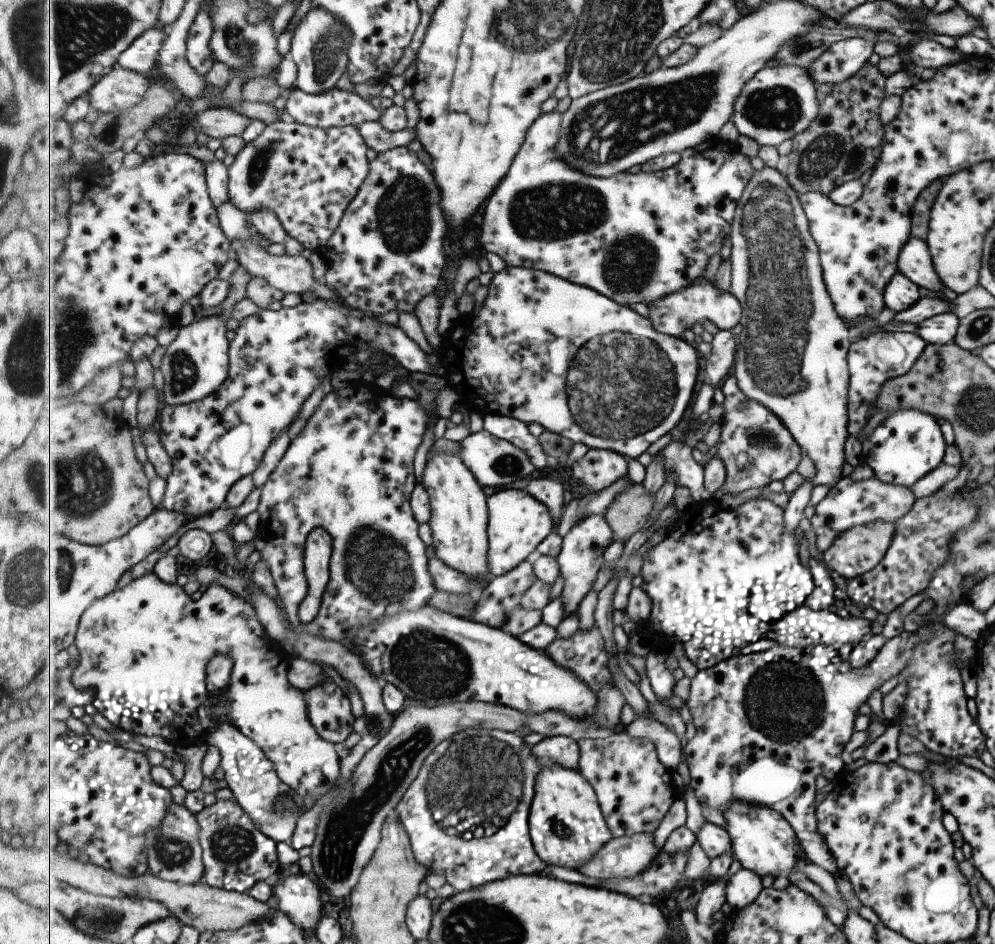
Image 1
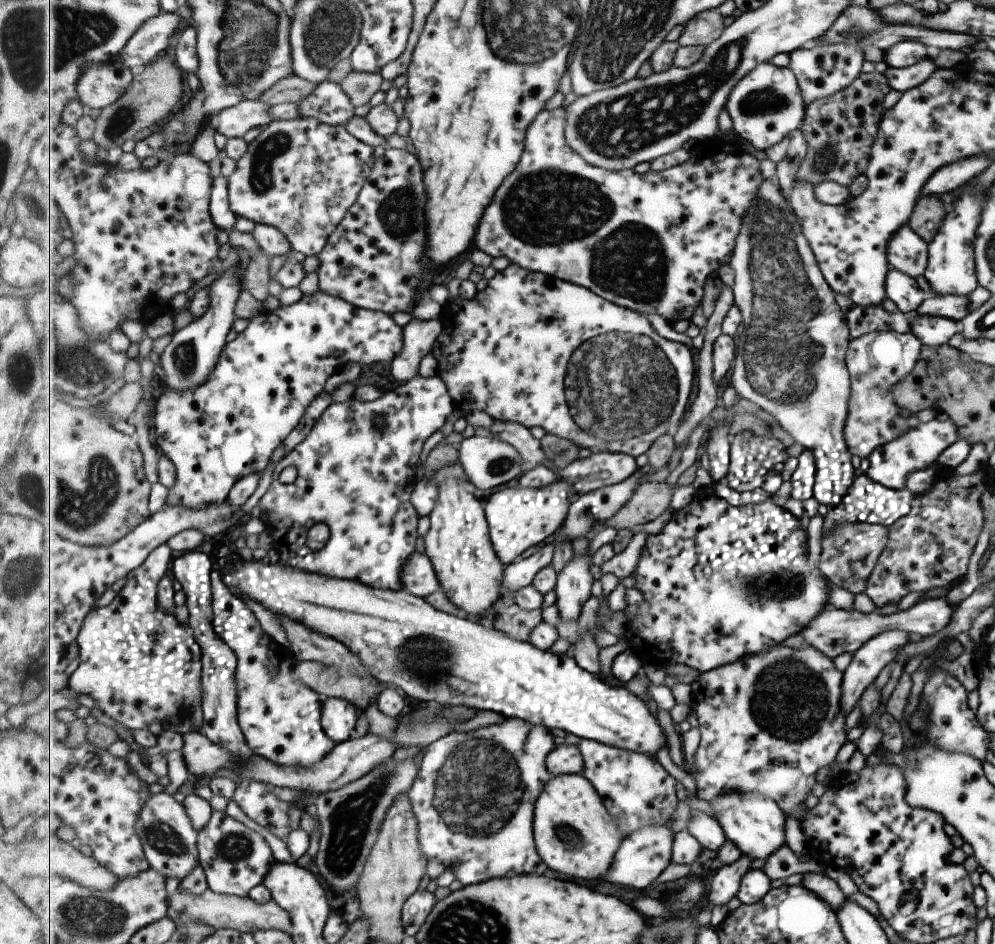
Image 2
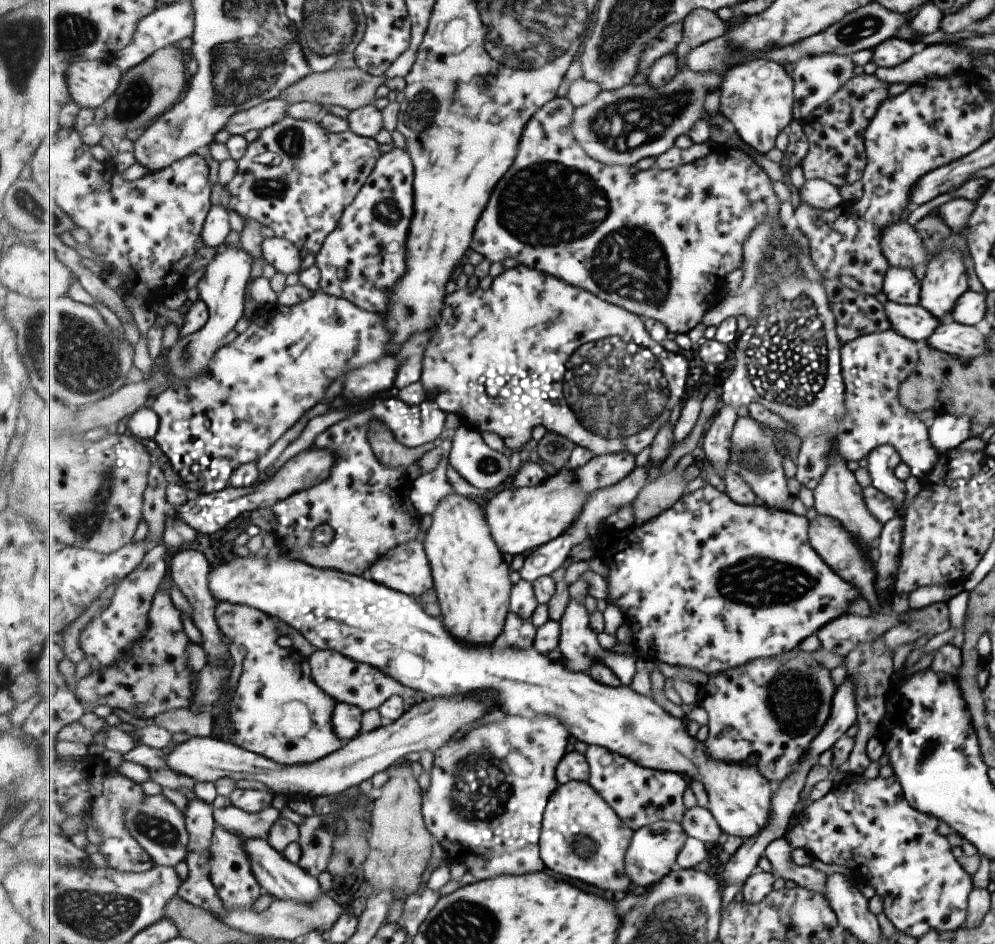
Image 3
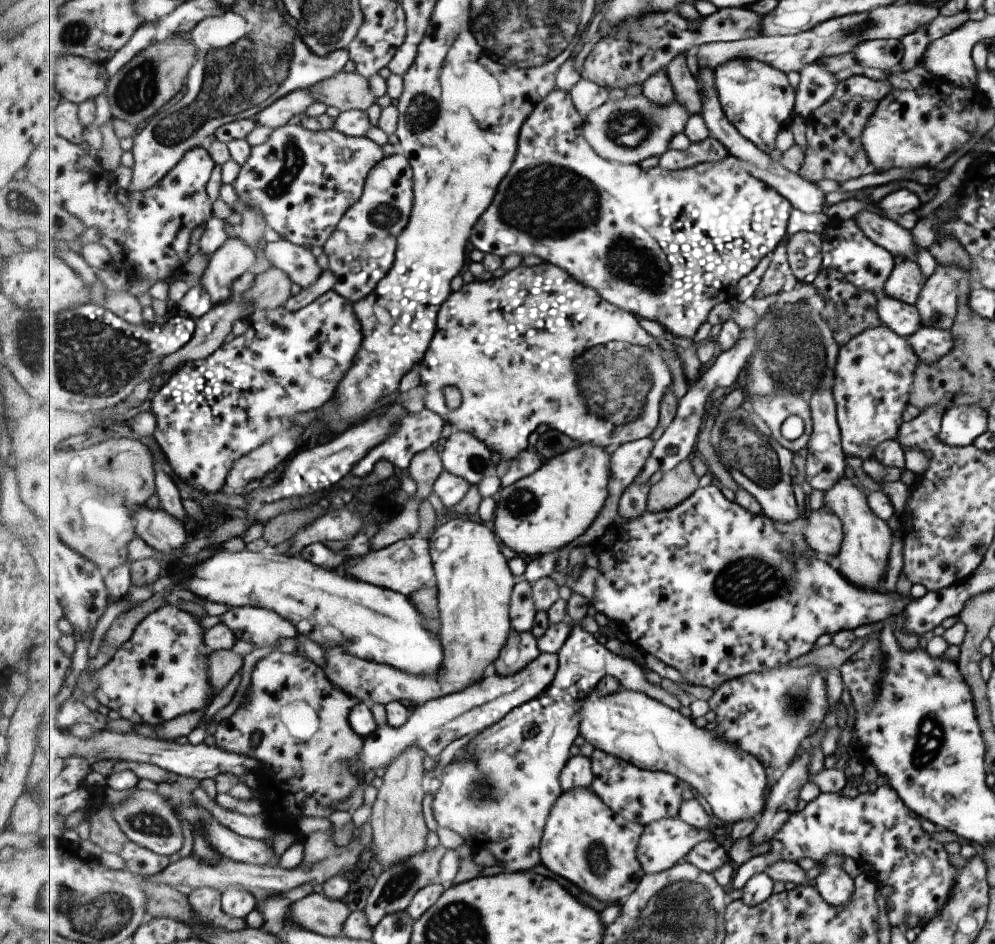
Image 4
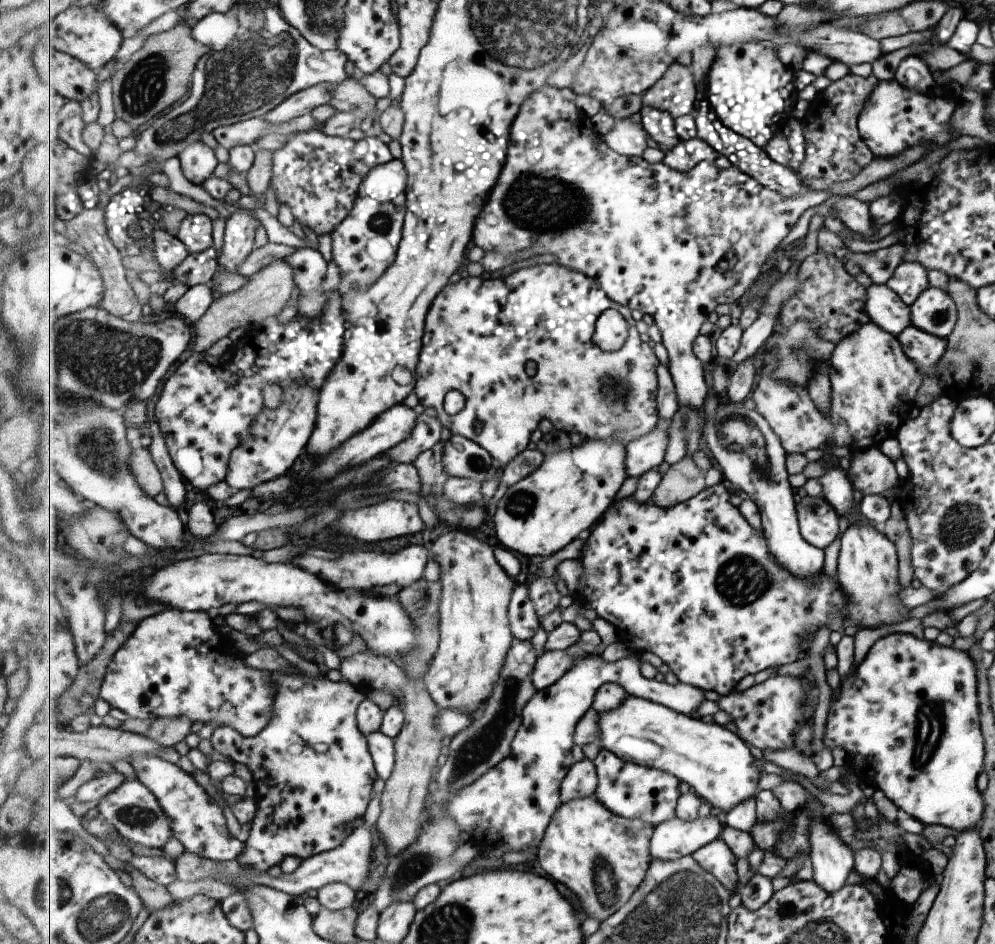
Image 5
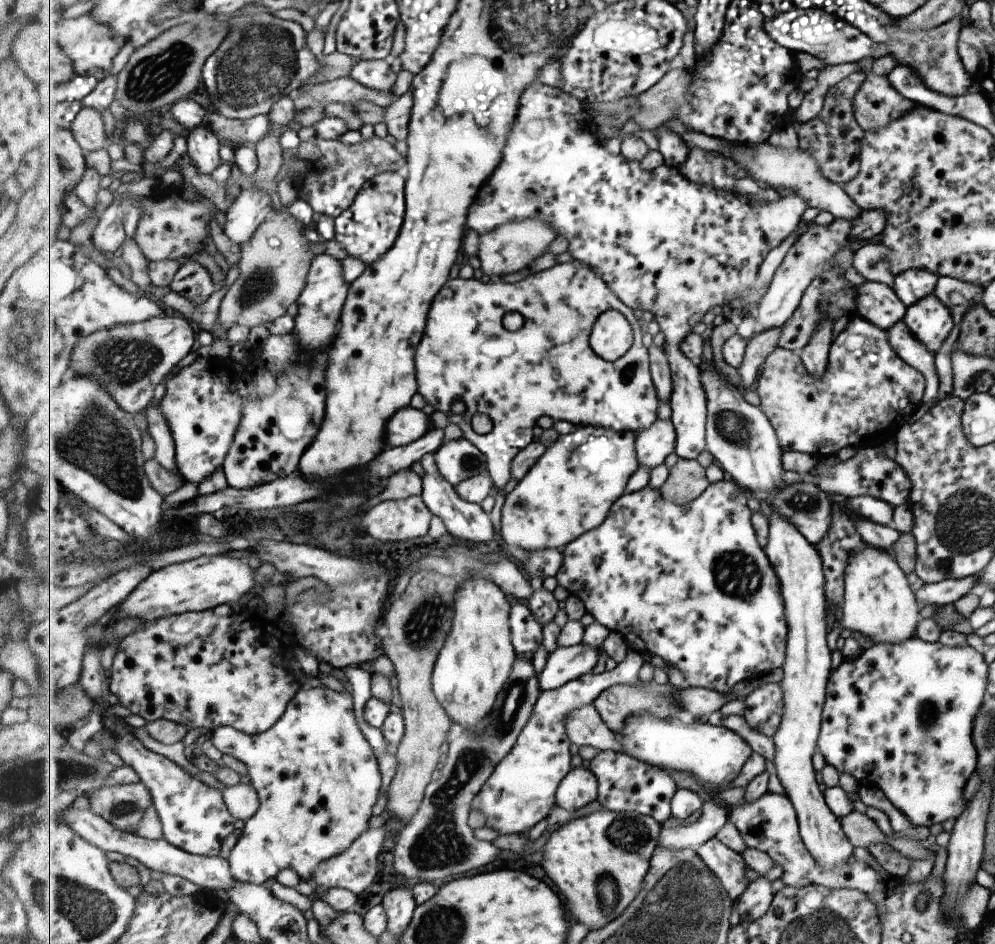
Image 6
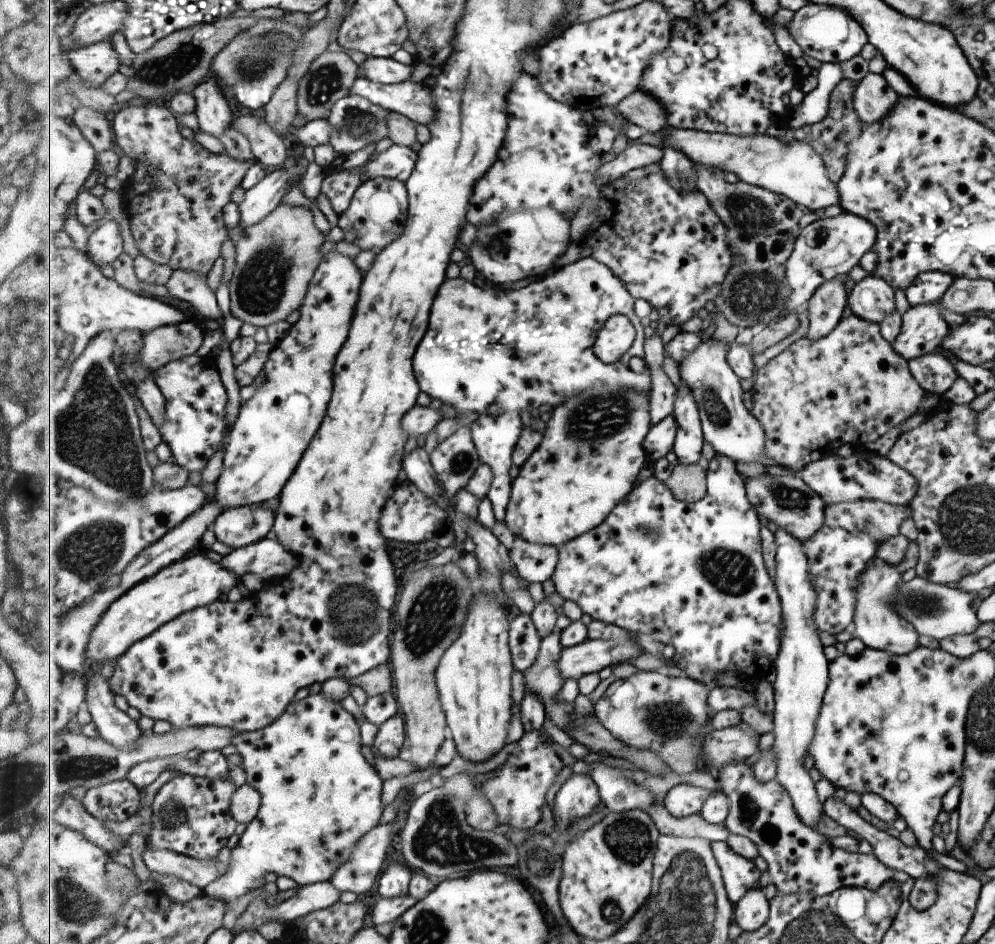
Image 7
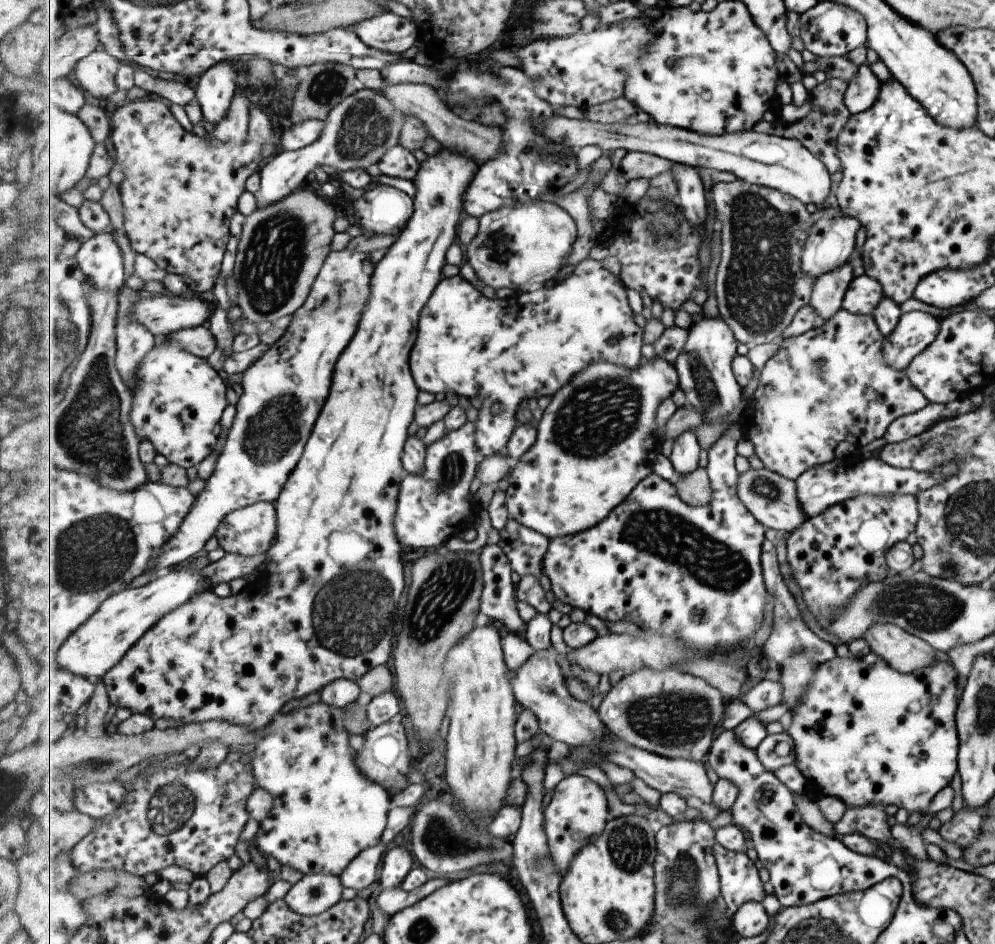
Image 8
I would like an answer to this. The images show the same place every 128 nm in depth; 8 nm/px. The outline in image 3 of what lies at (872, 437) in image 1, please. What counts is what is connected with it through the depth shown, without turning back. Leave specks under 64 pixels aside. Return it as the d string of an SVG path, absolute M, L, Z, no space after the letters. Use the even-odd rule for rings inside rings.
M937 413L926 430L928 442L924 450L935 454L954 450L970 437L967 416L951 416L950 413ZM879 445L866 456L866 469L871 479L871 486L887 496L899 510L905 497L904 481L893 475L895 466L901 463L897 450L889 445Z

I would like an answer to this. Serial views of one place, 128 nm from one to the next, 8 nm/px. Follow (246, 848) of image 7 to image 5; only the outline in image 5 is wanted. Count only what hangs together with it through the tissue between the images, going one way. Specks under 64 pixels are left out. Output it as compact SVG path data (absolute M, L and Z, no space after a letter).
M283 670L271 672L273 682L279 684L279 700L275 702L275 716L271 716L271 722L259 732L257 736L246 737L230 726L217 726L214 728L209 741L212 748L228 757L231 762L245 765L249 771L253 771L255 756L261 756L261 766L281 770L287 774L287 784L305 782L305 770L309 768L309 788L299 788L301 792L287 793L275 788L261 786L256 795L257 808L254 818L251 820L249 838L245 842L243 852L235 858L239 864L251 870L251 874L267 872L273 866L281 867L283 860L297 856L299 860L307 860L312 856L323 854L341 846L345 839L349 839L357 826L353 822L363 818L367 812L367 806L373 796L372 788L375 780L379 779L373 758L369 755L369 744L366 734L359 728L357 715L358 708L365 702L367 693L361 693L349 681L333 682L327 677L306 677L302 672L294 670L294 673Z

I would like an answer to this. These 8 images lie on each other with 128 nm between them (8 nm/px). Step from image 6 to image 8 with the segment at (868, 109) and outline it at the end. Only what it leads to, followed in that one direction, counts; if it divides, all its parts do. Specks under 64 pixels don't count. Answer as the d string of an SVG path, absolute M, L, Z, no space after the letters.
M864 62L859 65L857 72L846 83L843 94L843 104L850 114L857 114L867 110L877 98L880 82L873 76L868 65Z

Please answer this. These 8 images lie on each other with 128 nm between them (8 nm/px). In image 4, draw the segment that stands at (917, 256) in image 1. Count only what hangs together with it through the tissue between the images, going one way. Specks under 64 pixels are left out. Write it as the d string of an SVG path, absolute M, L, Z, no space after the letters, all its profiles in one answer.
M859 211L853 217L855 224L862 229L862 233L877 247L883 248L893 260L909 259L914 261L919 249L911 239L911 233L897 225L895 221L886 218L883 214Z

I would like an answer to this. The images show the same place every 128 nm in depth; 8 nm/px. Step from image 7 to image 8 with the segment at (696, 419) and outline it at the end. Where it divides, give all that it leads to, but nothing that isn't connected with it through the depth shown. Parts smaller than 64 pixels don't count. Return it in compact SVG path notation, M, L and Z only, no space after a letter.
M689 428L687 432L683 432L679 438L676 438L672 446L670 462L674 471L679 476L687 476L693 474L694 470L699 468L699 454L701 454L701 444L699 444L699 436L697 436L696 428Z

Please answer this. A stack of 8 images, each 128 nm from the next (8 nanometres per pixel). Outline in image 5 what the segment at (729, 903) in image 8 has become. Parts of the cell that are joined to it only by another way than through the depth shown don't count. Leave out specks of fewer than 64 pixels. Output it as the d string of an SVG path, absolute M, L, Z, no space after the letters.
M719 837L713 842L692 854L699 864L703 865L731 891L737 889L739 876L737 876L737 859L739 859L727 843Z

